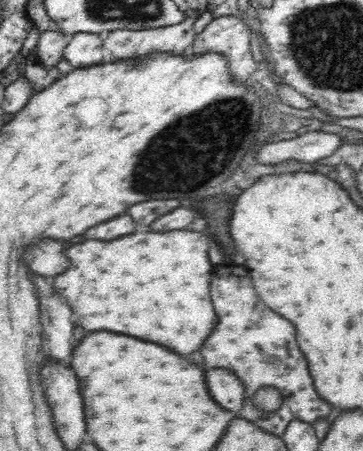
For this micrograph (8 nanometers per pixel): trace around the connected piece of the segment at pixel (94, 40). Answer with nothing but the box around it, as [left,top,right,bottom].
[63,31,108,68]

